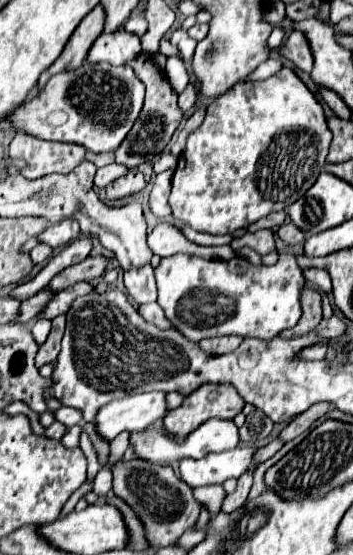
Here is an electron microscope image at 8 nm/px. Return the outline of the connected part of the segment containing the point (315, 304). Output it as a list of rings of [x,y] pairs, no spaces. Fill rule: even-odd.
[[[306,285],[306,289],[302,289],[302,297],[300,297],[300,305],[302,305],[302,316],[295,327],[282,331],[280,337],[290,339],[290,337],[300,337],[309,333],[320,323],[322,319],[322,301],[320,301],[320,293]],[[294,328],[298,328],[298,335],[294,333]]]

